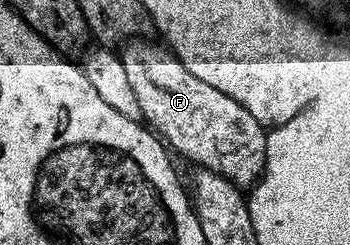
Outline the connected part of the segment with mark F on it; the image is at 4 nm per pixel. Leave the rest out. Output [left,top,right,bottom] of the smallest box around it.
[120,39,268,187]

